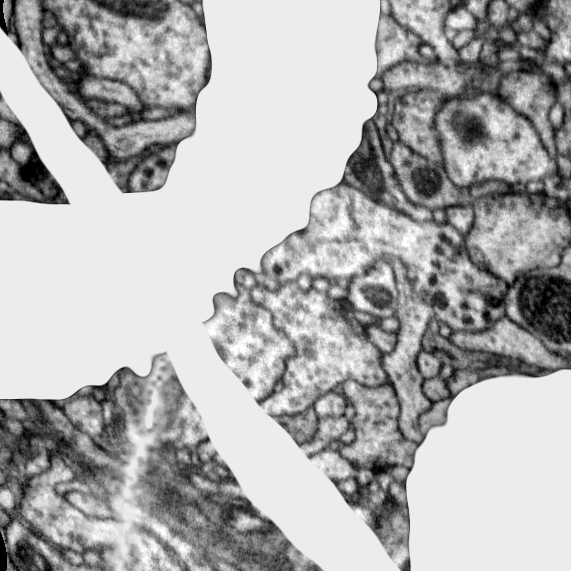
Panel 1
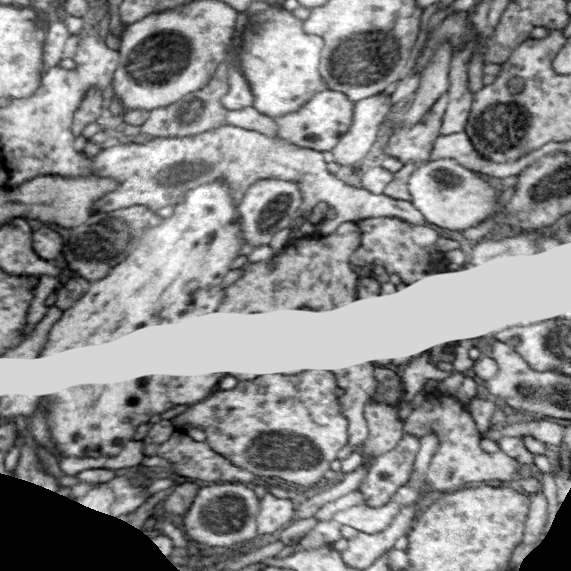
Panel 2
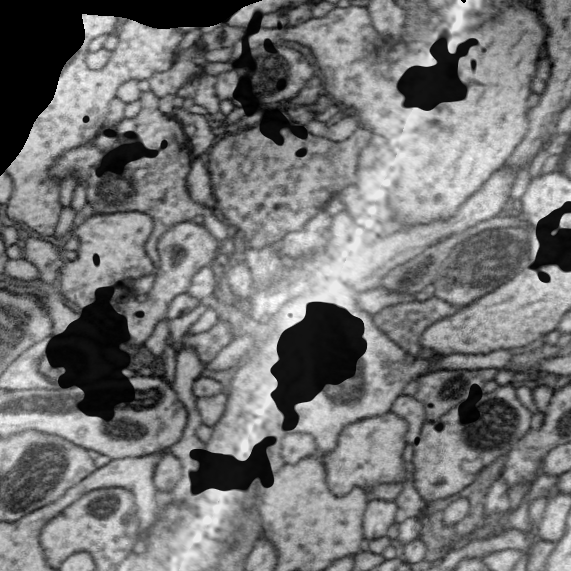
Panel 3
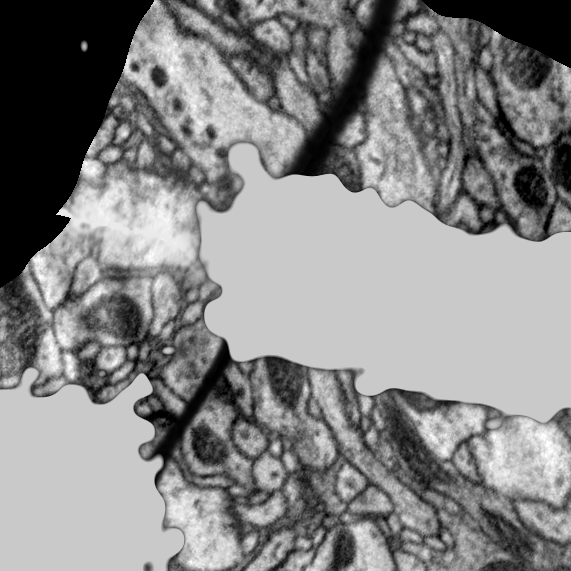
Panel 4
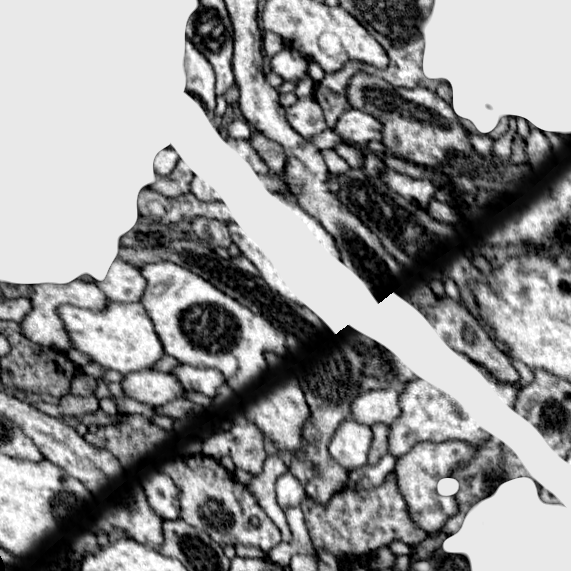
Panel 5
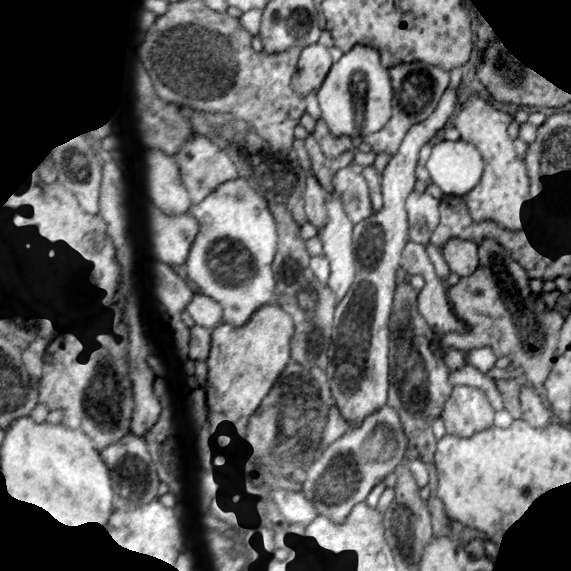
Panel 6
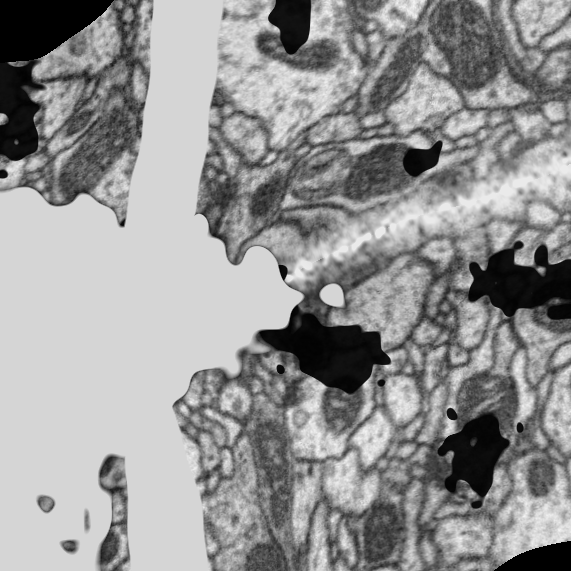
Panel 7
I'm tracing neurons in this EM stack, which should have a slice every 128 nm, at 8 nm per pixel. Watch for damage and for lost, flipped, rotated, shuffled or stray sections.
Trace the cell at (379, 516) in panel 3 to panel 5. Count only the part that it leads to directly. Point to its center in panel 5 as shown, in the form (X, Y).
(150, 387)

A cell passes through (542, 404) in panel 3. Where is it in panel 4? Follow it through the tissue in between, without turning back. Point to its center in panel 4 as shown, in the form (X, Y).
(477, 183)

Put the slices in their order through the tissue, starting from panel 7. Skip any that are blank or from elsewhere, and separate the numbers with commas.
7, 6, 5, 4, 3, 2, 1

